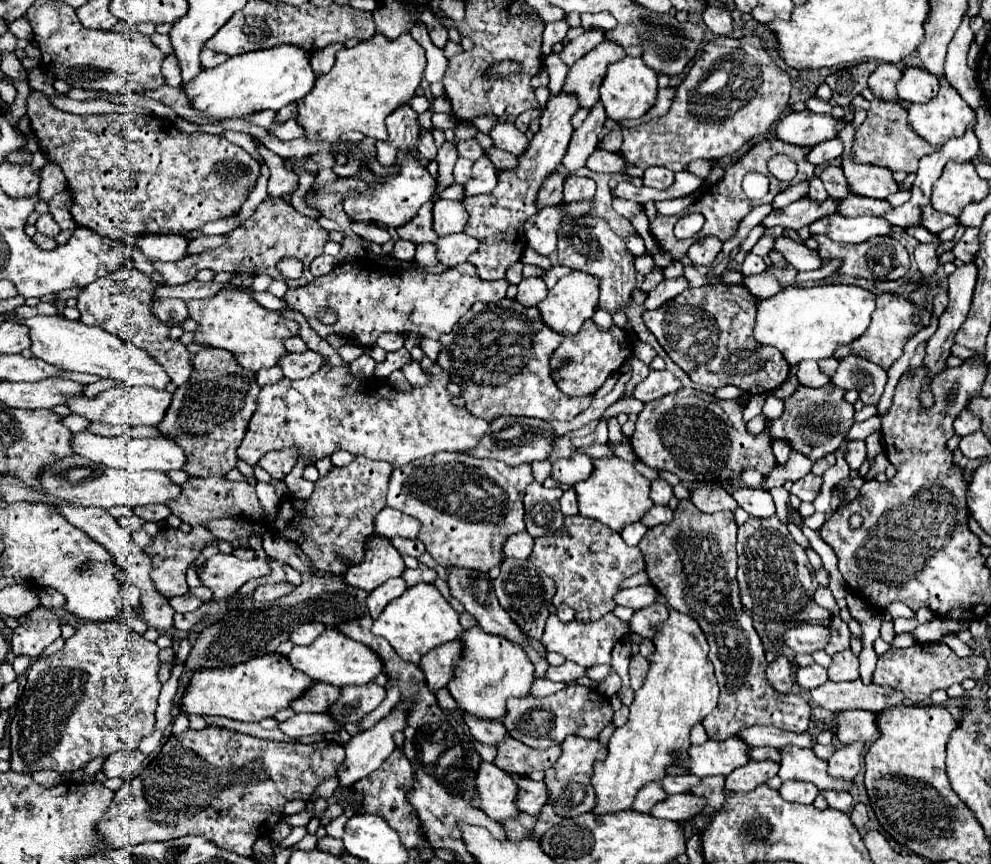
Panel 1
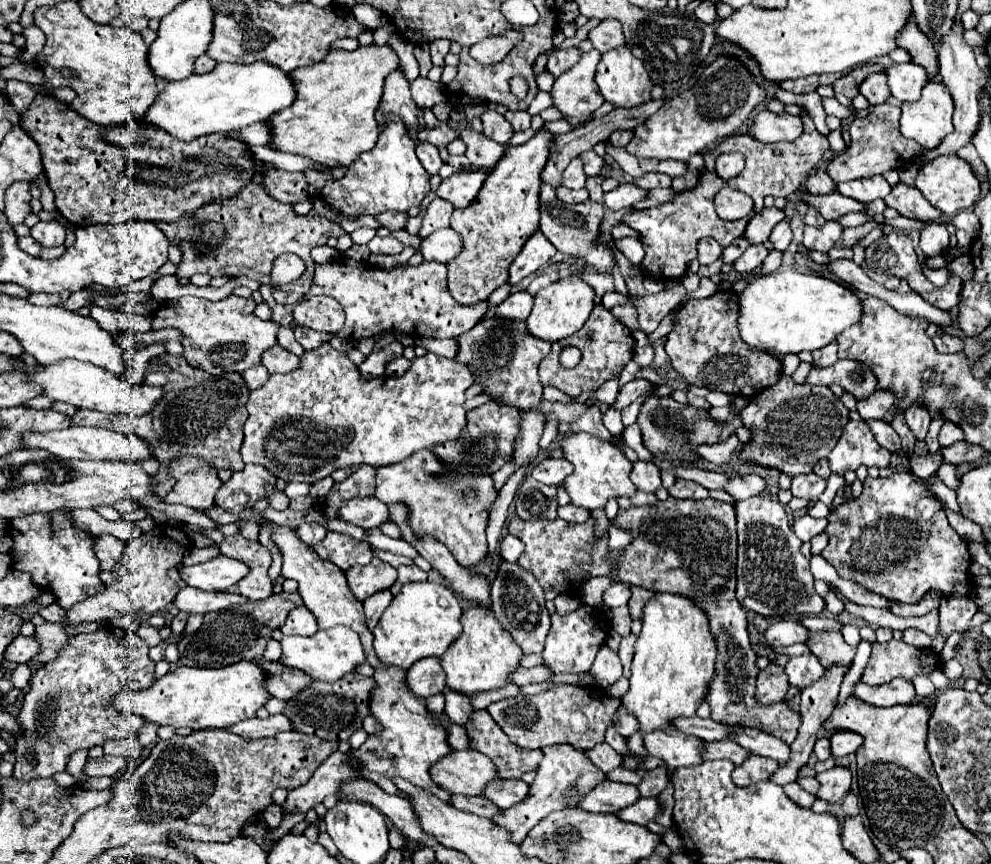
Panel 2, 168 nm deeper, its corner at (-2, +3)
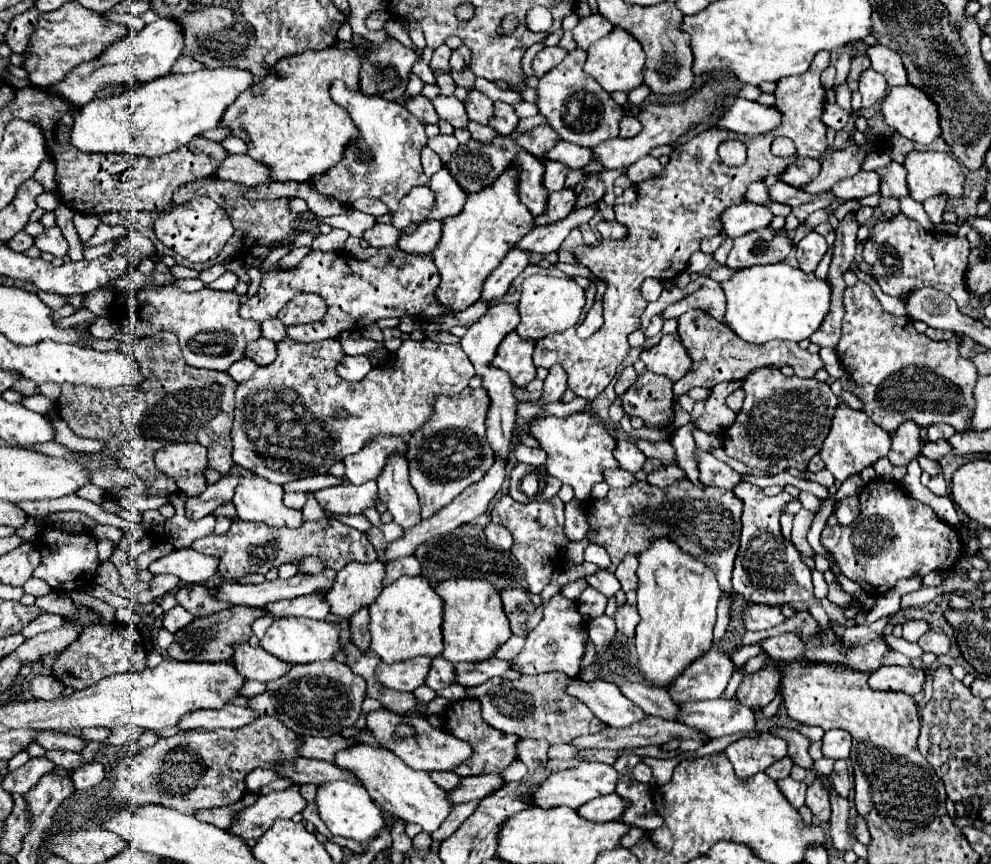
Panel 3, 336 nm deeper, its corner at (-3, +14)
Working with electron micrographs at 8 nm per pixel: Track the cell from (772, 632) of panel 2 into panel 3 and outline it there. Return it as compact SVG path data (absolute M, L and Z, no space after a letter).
M748 605L744 609L744 627L748 631L760 631L770 629L774 625L784 623L786 617L782 615L780 607L768 607L768 605Z

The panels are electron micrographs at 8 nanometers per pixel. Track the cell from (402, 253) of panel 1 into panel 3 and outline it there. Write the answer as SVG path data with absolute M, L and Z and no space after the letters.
M376 223L372 229L368 229L368 231L364 233L364 239L368 241L368 245L382 249L382 247L396 247L400 235L402 235L402 231L396 229L394 225Z

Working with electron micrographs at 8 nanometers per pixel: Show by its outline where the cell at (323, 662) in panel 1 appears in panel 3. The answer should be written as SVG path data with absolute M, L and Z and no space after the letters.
M276 619L266 635L260 639L260 645L276 655L278 659L286 663L314 663L314 661L324 661L324 659L334 659L336 653L342 651L340 645L340 623L338 621L306 621L306 619Z

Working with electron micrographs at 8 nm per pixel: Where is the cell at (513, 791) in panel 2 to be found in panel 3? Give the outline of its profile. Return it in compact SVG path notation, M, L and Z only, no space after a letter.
M486 773L486 775L476 775L476 777L464 777L460 787L456 791L450 791L450 797L454 797L454 801L458 803L466 803L466 801L480 801L492 793L496 793L498 789L502 789L506 781L502 779L502 775L498 773Z

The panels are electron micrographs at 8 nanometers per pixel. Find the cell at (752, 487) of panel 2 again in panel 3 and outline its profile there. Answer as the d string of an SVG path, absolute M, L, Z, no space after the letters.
M696 449L698 461L700 461L700 481L704 485L714 485L722 489L734 489L742 481L742 475L736 473L730 465L718 461L712 453Z

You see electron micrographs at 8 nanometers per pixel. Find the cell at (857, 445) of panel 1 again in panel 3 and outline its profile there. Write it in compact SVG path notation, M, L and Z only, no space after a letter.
M840 403L834 413L830 433L822 445L820 457L826 463L826 469L838 481L844 481L850 475L860 473L864 467L874 465L880 457L886 457L888 451L890 451L890 435L884 429L880 429L874 421L870 421L870 417L866 417L866 413L854 411L846 403Z

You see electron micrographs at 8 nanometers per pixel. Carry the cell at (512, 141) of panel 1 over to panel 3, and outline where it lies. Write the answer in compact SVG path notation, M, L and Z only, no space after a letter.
M470 89L468 103L466 103L468 117L480 125L488 125L488 121L494 117L494 101L488 99L478 89Z

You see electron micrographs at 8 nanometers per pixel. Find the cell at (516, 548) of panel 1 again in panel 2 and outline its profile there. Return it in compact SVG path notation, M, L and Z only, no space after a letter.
M505 536L503 538L503 542L501 542L501 546L499 546L499 552L501 552L501 558L505 560L505 562L517 562L517 558L521 556L521 552L523 552L523 544L521 544L521 540L517 540L515 536Z

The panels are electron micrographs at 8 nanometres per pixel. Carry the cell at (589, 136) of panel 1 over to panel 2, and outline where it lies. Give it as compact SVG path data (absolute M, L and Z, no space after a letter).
M573 158L571 164L565 168L563 172L563 180L561 180L561 186L565 188L571 188L571 190L579 190L585 186L585 172L581 168L581 160L579 158Z

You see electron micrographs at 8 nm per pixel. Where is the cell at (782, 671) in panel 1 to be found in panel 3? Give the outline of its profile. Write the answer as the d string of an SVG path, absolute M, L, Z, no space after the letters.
M772 663L772 665L762 667L756 673L746 675L736 691L736 697L740 703L748 707L764 707L776 697L780 683L782 683L780 667Z

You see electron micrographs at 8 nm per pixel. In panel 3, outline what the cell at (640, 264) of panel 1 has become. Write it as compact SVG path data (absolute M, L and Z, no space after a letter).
M602 221L598 223L598 233L604 239L624 239L628 235L628 229L618 221Z

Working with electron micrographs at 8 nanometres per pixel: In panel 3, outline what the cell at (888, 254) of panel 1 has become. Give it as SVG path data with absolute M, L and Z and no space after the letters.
M894 215L892 219L878 221L864 243L864 261L874 267L874 279L884 293L892 297L906 297L906 293L922 287L934 287L948 293L958 307L970 301L970 293L964 283L968 269L970 245L966 239L956 235L928 233L918 221L906 215Z

